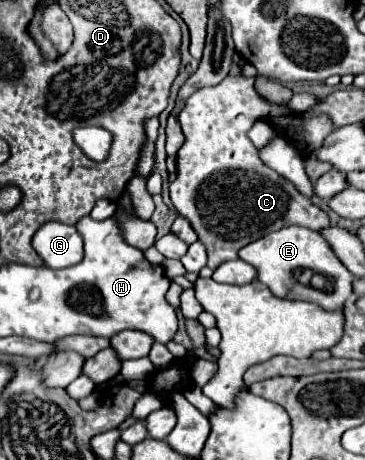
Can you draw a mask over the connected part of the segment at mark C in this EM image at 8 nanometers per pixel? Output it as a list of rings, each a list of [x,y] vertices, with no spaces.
[[[227,75],[219,85],[195,91],[181,115],[179,123],[185,133],[185,143],[179,149],[179,173],[171,183],[171,201],[179,215],[187,217],[207,247],[209,269],[217,269],[229,259],[237,259],[237,251],[247,243],[277,231],[287,225],[301,225],[321,231],[329,225],[329,217],[311,199],[303,197],[291,181],[271,171],[257,155],[257,149],[247,137],[255,121],[271,121],[279,133],[295,141],[295,147],[307,147],[311,179],[319,179],[331,169],[331,163],[315,159],[315,151],[323,139],[335,129],[329,115],[299,117],[287,105],[267,103],[257,95],[253,77]]]

